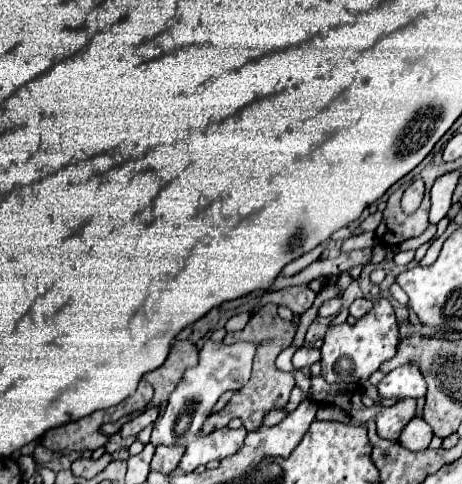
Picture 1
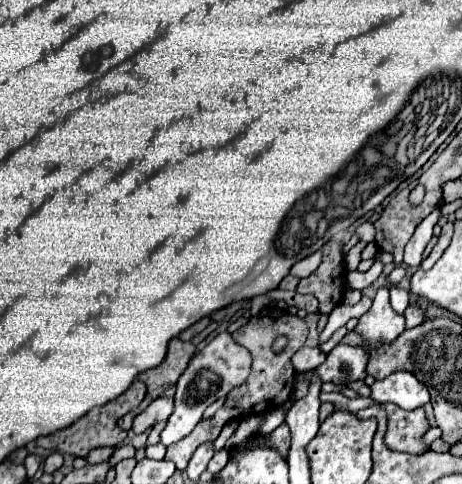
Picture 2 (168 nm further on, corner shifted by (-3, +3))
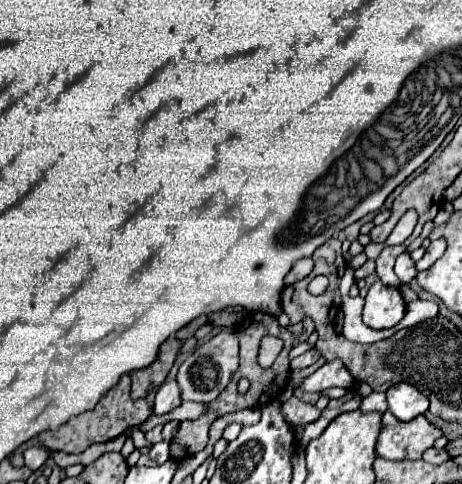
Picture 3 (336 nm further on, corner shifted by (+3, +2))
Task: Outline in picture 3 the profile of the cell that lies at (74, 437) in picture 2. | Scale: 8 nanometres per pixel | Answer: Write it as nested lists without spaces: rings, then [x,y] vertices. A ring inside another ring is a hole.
[[[125,374],[117,382],[117,386],[113,386],[113,390],[109,390],[109,394],[105,394],[105,398],[101,398],[101,402],[93,410],[69,418],[69,422],[65,422],[65,426],[59,426],[57,430],[41,432],[39,434],[41,446],[49,448],[51,452],[61,450],[61,452],[67,452],[67,454],[81,454],[91,444],[109,442],[109,440],[117,438],[119,434],[123,434],[127,428],[145,422],[153,414],[153,408],[151,408],[151,404],[145,398],[133,400],[129,396],[129,390],[131,390],[131,378]]]

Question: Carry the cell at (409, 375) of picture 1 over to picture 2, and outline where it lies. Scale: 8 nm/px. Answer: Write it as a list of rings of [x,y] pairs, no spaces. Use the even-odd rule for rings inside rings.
[[[391,373],[371,387],[371,397],[379,403],[395,403],[407,411],[423,407],[429,401],[427,387],[413,373]]]

